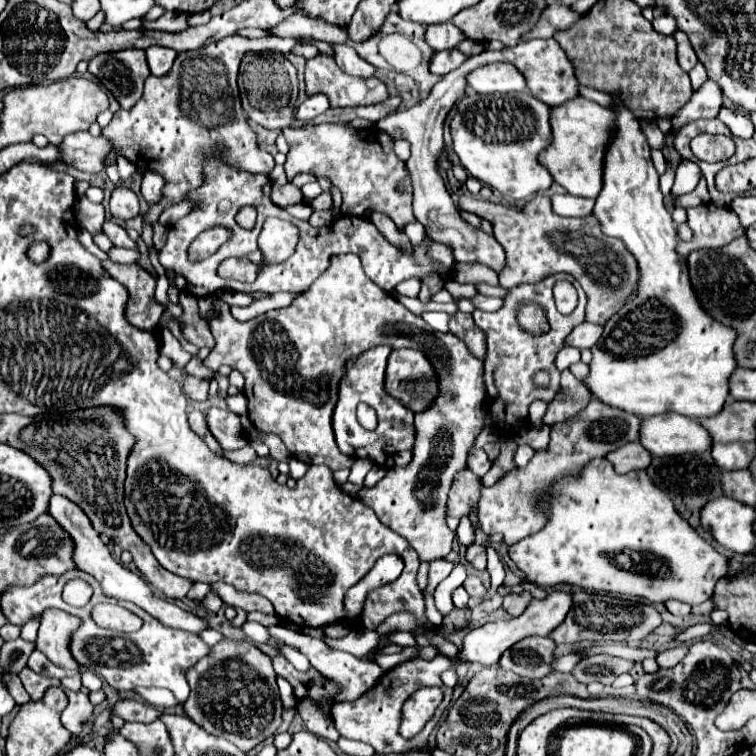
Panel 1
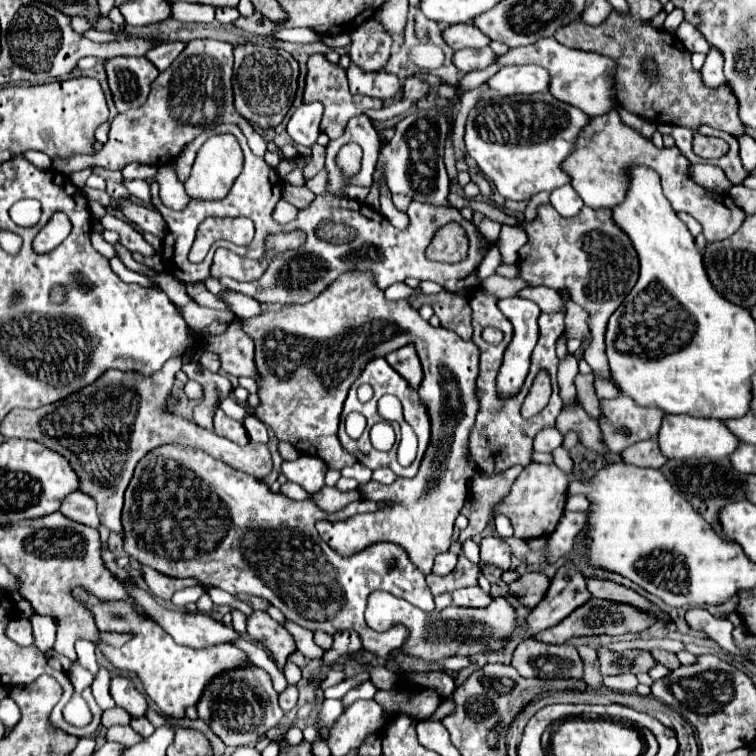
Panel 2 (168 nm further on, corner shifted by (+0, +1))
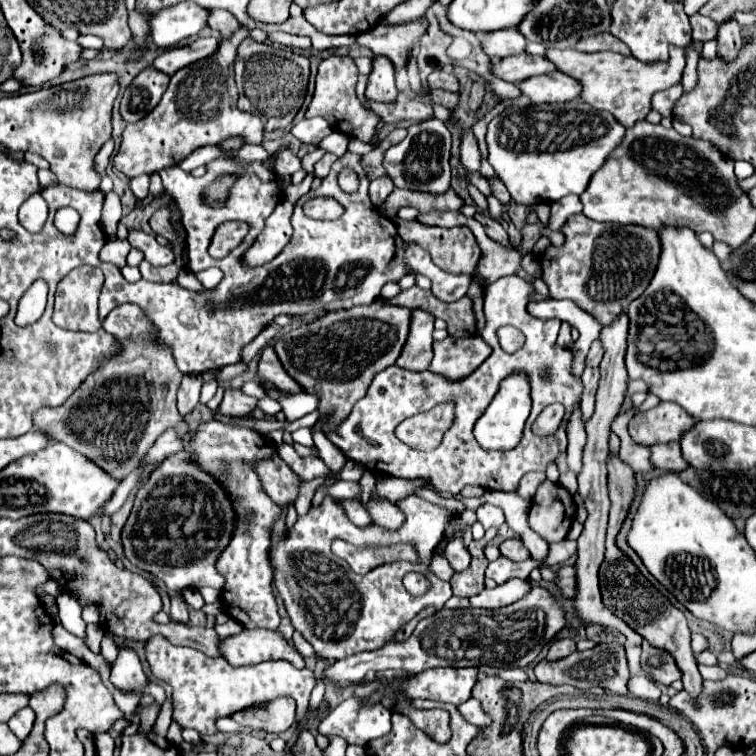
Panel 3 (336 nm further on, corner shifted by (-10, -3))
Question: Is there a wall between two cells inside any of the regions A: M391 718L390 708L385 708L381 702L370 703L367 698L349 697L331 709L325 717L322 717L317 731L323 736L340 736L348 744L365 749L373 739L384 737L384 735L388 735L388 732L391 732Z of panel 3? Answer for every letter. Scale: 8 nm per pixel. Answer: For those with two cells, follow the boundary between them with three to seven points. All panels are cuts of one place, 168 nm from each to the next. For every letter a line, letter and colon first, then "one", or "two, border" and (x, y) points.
A: one

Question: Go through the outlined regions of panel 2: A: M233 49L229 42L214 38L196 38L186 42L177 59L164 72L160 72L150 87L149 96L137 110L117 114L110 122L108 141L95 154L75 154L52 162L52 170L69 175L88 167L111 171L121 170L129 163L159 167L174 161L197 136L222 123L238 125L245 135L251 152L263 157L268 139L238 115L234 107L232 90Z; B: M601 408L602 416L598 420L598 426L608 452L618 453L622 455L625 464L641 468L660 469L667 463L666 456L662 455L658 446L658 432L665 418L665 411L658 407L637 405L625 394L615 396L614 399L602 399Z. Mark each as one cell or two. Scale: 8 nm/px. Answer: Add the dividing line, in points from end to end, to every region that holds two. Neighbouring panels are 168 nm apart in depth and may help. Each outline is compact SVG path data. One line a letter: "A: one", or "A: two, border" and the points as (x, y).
A: one
B: two, border (657, 438), (640, 440), (631, 446), (627, 446), (619, 453)

